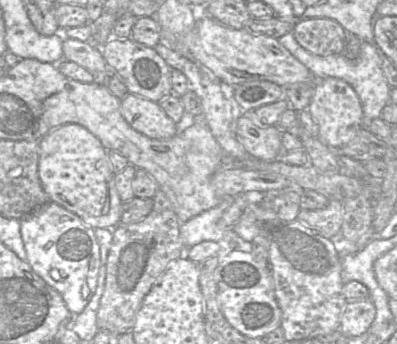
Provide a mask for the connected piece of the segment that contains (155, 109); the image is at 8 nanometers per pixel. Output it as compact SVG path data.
M128 93L121 99L121 113L133 129L151 139L171 139L177 134L177 124L157 102Z

